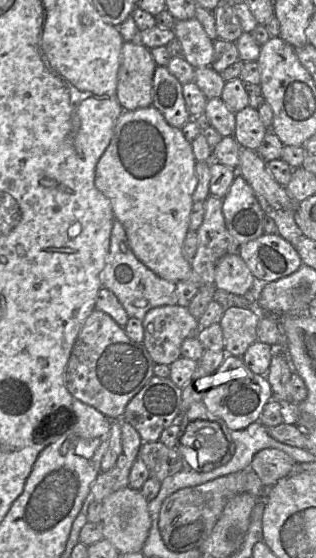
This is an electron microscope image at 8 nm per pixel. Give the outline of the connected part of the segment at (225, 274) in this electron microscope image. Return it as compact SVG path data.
M238 253L222 257L215 267L214 287L234 295L246 295L257 284L244 260Z

